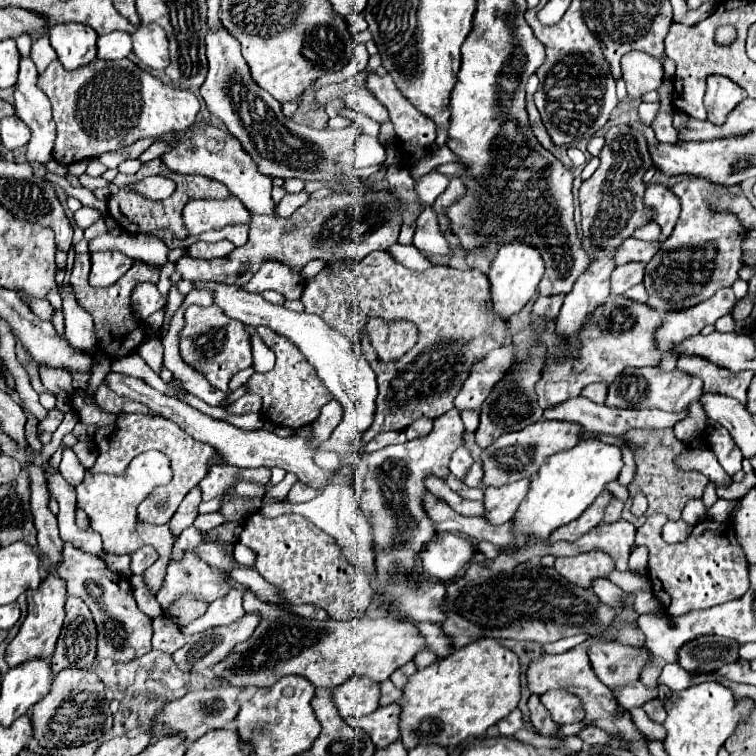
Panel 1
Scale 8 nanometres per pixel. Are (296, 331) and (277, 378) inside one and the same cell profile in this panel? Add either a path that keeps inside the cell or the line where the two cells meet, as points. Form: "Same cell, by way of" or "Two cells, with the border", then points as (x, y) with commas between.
Two cells, with the border (256, 328), (259, 326), (267, 327), (294, 343), (302, 352), (302, 355), (306, 357), (308, 363), (314, 366), (318, 377), (331, 391), (333, 398)

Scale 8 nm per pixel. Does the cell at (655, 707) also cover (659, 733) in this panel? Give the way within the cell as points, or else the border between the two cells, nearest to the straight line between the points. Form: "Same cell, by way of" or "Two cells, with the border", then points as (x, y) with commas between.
Two cells, with the border (642, 708), (650, 716), (650, 719), (652, 719), (652, 721), (663, 724)

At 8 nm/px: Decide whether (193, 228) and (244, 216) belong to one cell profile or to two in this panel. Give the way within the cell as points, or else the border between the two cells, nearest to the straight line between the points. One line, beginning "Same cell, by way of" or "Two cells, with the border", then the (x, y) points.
Same cell, by way of (206, 226)

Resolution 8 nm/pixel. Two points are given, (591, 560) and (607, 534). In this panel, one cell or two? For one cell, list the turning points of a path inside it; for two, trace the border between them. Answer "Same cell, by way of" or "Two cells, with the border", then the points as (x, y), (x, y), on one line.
Two cells, with the border (555, 558), (576, 556), (587, 550), (601, 549), (609, 553), (610, 557), (613, 557), (616, 564), (615, 570)

